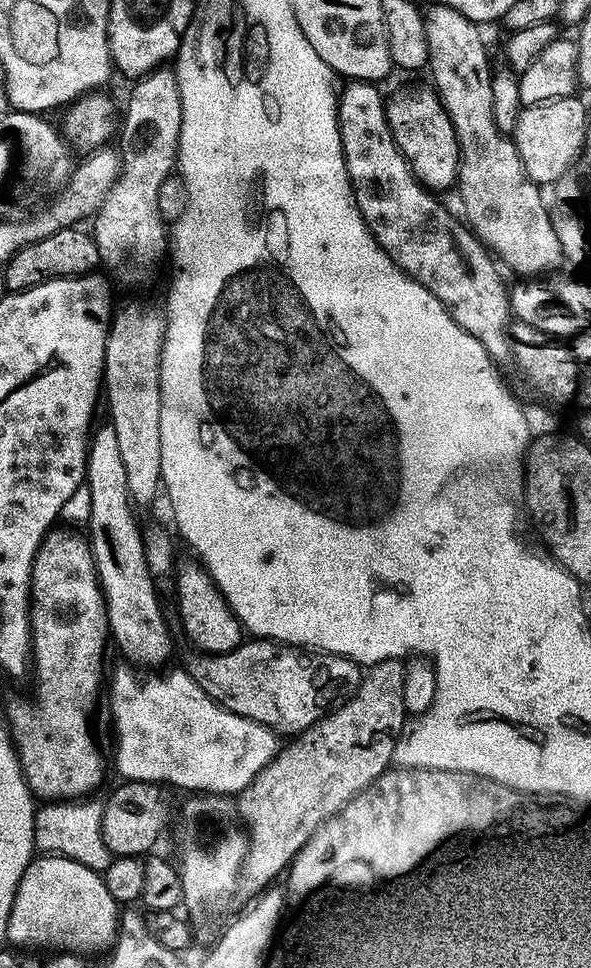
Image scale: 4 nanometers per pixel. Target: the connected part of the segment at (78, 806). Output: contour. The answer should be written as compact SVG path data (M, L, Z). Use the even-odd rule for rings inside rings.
M81 798L67 802L44 802L36 808L34 818L35 851L49 856L65 856L90 869L103 872L109 867L112 855L106 848L102 834L101 822L103 803L96 798Z

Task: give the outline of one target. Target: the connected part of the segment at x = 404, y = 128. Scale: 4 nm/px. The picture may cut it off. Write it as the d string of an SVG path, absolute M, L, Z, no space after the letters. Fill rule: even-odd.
M431 87L404 88L387 97L384 114L392 141L408 159L416 179L429 190L448 188L457 183L460 174L458 138L439 96Z

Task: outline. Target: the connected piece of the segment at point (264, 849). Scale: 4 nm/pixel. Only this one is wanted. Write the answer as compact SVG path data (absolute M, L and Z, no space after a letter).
M386 659L382 662L371 665L367 672L363 675L360 681L360 686L358 690L352 695L351 699L347 701L343 706L337 708L332 713L329 713L323 719L319 721L314 727L308 729L304 733L301 733L300 740L294 743L288 750L281 749L275 759L271 763L267 764L262 771L256 775L250 786L244 787L243 790L237 793L236 796L236 808L241 819L247 818L248 828L246 824L246 839L248 842L247 858L244 859L244 864L241 868L241 885L242 890L250 894L249 896L256 896L263 892L272 883L276 882L276 878L280 877L287 871L287 868L292 863L292 860L302 846L306 844L313 837L313 834L318 830L318 826L324 824L334 814L338 814L340 810L344 809L348 802L352 801L358 793L362 793L365 789L369 788L374 781L379 780L380 776L386 772L392 764L392 758L394 750L396 749L397 742L403 735L408 715L405 710L405 699L402 698L403 687L405 685L405 663L401 660Z

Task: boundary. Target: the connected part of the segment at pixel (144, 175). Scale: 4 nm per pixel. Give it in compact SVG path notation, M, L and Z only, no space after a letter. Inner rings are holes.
M158 67L131 86L132 93L124 104L124 125L120 128L120 174L96 209L90 231L96 239L101 265L108 267L107 275L128 288L136 288L151 278L156 263L163 256L165 259L170 248L170 232L158 206L158 190L162 190L162 182L176 168L182 110L176 74L171 67Z

